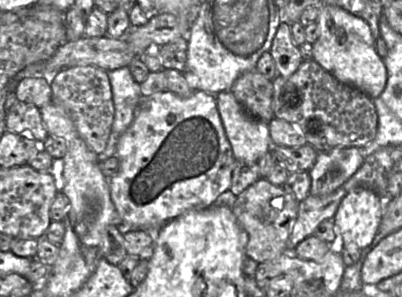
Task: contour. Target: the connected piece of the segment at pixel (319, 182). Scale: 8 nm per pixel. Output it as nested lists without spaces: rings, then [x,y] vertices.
[[[359,147],[318,152],[314,166],[308,171],[311,178],[310,194],[324,196],[334,192],[354,175],[364,160]]]

